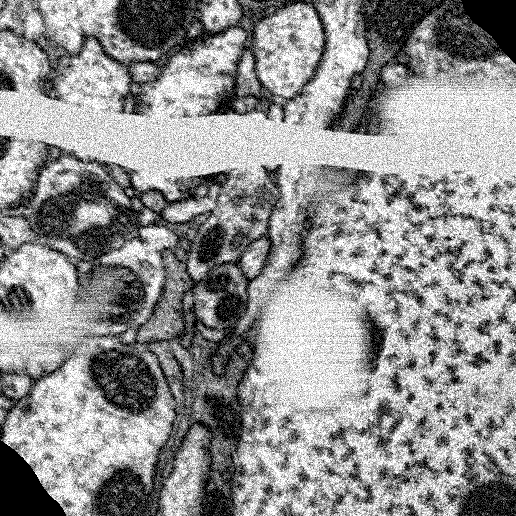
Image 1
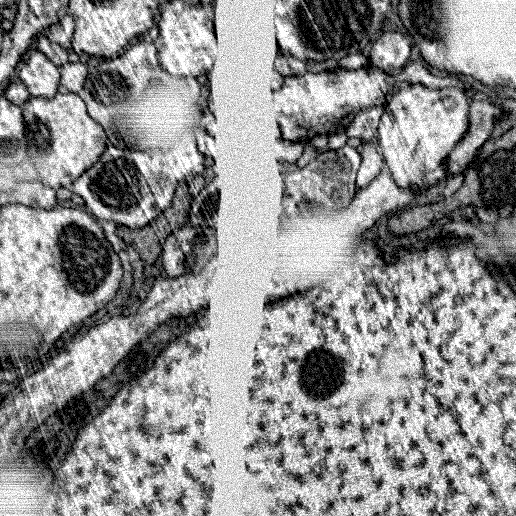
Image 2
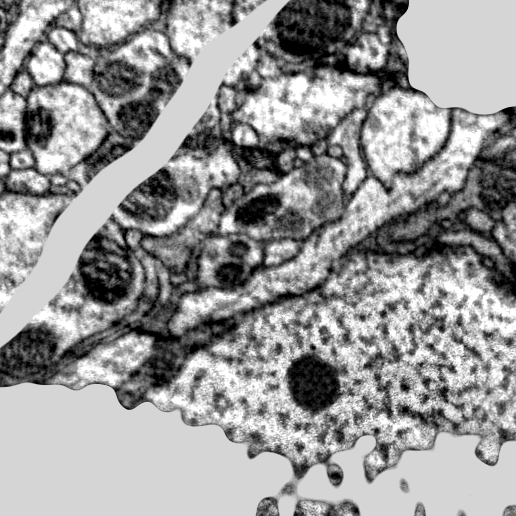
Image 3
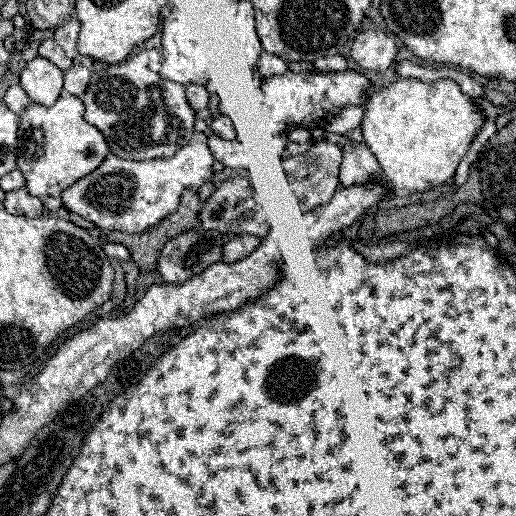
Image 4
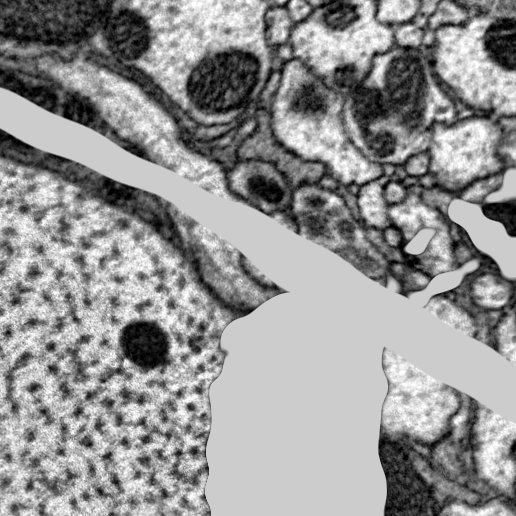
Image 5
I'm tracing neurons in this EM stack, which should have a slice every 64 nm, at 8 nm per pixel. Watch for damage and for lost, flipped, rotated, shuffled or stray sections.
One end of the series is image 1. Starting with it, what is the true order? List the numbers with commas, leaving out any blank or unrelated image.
1, 3, 2, 4, 5

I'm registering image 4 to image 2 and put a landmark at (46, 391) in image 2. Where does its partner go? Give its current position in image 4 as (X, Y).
(44, 395)

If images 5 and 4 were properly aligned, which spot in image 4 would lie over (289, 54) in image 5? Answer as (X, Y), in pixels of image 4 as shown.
(56, 201)

